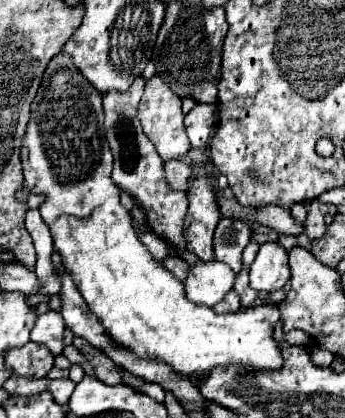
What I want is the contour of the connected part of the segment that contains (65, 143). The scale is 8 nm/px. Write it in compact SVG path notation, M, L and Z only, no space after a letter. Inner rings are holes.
M60 51L50 59L42 85L32 101L32 113L20 157L24 185L34 195L42 195L38 209L54 237L54 249L62 255L64 267L68 273L72 273L72 281L76 281L76 287L86 299L90 311L102 321L118 345L126 347L138 357L158 357L172 365L174 371L188 377L208 373L218 365L228 367L232 363L268 371L280 369L282 355L272 337L274 325L280 317L278 305L260 305L228 315L218 315L212 307L196 305L186 299L182 281L176 279L162 263L158 263L138 241L132 227L132 217L120 203L120 189L110 179L112 151L108 149L102 121L102 95L98 89L88 85L88 79L76 69L76 65L72 65L72 57Z

